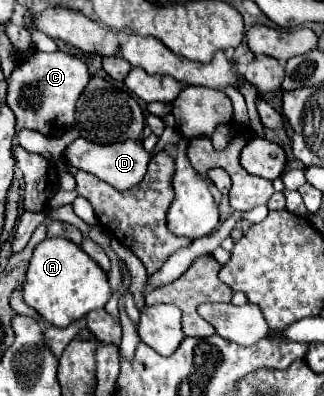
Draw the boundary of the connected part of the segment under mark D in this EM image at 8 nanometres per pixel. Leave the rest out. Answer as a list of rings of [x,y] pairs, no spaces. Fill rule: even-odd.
[[[78,137],[64,149],[64,161],[76,169],[96,175],[98,179],[106,181],[108,185],[116,187],[118,191],[126,191],[126,189],[134,187],[136,183],[140,183],[142,177],[146,175],[150,153],[144,151],[144,147],[132,139],[122,141],[122,143],[112,143],[112,145],[98,145],[98,143]]]

